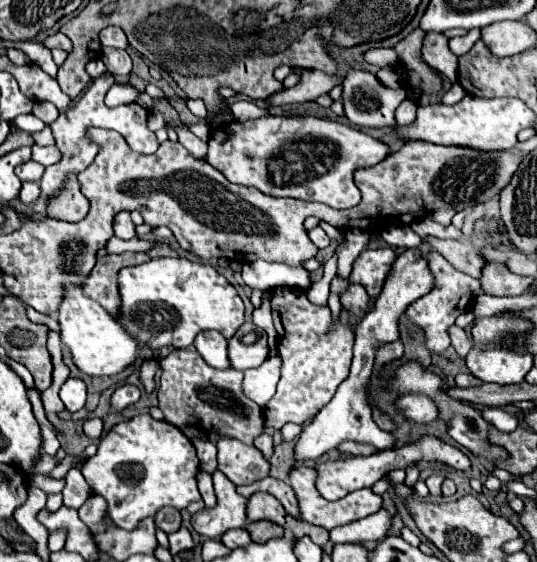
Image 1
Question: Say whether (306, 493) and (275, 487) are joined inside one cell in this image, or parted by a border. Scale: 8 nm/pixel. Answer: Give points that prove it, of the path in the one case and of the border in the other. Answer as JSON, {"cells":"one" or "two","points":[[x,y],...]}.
{"cells":"two","points":[[286,480],[286,482],[288,482],[288,484],[293,488],[293,491],[295,492],[298,501],[300,518]]}

